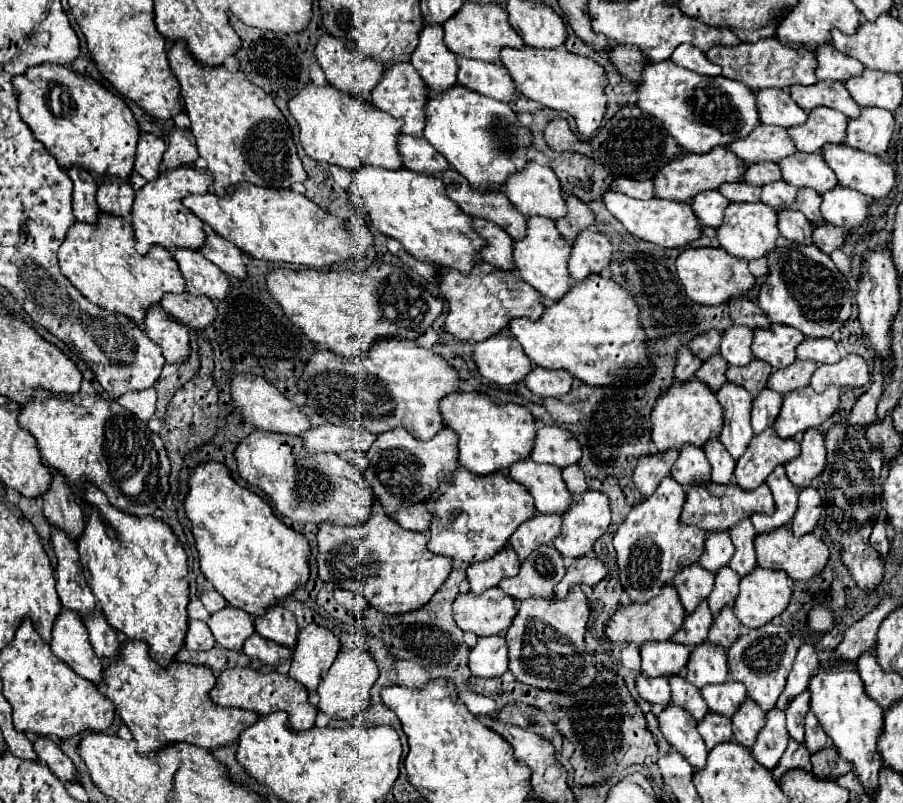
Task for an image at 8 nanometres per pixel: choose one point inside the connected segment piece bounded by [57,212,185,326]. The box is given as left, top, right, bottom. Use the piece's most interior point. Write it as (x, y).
(100, 259)

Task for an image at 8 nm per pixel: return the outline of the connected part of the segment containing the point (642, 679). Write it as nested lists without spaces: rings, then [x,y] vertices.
[[[639,672],[637,680],[635,680],[637,692],[643,700],[647,702],[657,702],[661,706],[669,704],[671,700],[671,688],[669,688],[669,680],[665,676],[657,676],[657,678],[649,678],[647,674]]]

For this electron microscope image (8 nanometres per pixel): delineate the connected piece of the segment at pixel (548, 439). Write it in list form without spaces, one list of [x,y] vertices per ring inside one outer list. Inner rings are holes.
[[[545,424],[535,434],[535,444],[529,458],[533,462],[545,462],[545,464],[555,464],[559,468],[565,468],[569,464],[579,462],[581,446],[567,428]]]

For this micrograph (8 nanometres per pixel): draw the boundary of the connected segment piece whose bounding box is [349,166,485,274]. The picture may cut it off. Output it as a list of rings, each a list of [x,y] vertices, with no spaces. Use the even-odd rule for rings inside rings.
[[[361,166],[353,172],[349,200],[365,206],[373,226],[379,232],[397,238],[415,258],[441,268],[455,268],[467,274],[477,260],[477,250],[485,244],[481,238],[477,238],[477,234],[473,234],[469,216],[445,194],[445,184],[441,178],[431,174],[413,172],[409,168],[385,170]]]

